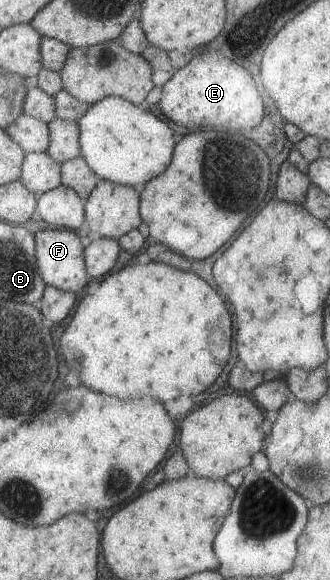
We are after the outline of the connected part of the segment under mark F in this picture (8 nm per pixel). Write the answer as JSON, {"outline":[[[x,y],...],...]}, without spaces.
{"outline":[[[71,229],[39,231],[35,235],[39,268],[45,282],[74,293],[83,290],[92,278],[89,276],[87,264],[85,264],[86,250],[83,248],[84,242],[81,242],[81,236]]]}

